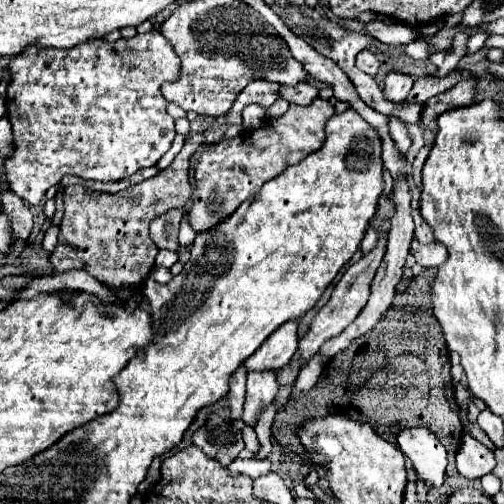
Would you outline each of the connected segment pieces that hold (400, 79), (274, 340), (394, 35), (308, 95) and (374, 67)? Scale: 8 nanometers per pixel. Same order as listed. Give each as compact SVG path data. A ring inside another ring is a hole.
M390 71L384 79L384 97L392 101L404 101L414 85L414 79L404 73Z
M286 321L262 343L262 347L250 359L246 359L244 365L248 371L254 369L278 371L292 359L296 347L298 347L298 321Z
M370 21L370 23L364 23L364 25L366 25L368 33L374 39L378 39L378 41L382 41L386 45L408 45L410 41L414 41L414 39L420 37L416 29L412 29L408 25L400 25L400 23L386 25L386 23L378 23L378 21L372 23Z
M312 83L310 85L296 85L294 89L280 87L278 97L286 99L292 105L304 105L306 107L306 105L310 105L310 101L314 101L318 97L318 87L314 87Z
M360 51L358 53L358 57L356 57L356 67L360 69L360 71L364 71L364 73L368 73L368 75L376 75L376 71L378 71L378 59L376 59L376 55L374 53L370 53L370 51Z

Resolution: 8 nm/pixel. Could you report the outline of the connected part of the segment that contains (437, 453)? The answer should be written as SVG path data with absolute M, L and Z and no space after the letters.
M426 427L406 429L398 435L398 447L412 461L420 479L440 487L446 477L446 449Z

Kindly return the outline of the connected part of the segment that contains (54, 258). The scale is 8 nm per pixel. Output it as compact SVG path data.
M204 133L192 135L174 157L172 165L162 169L156 177L128 187L126 191L104 193L90 191L82 185L64 187L64 217L60 223L58 245L50 253L54 273L84 269L108 287L138 289L154 269L154 257L158 253L158 247L150 241L148 225L158 213L166 213L166 209L172 207L184 207L188 203L192 193L188 183L188 165L192 153L202 145Z

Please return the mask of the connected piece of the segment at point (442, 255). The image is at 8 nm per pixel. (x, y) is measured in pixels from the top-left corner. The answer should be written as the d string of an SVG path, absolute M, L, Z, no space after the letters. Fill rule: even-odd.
M416 241L412 243L412 255L416 257L416 263L420 263L422 267L438 267L448 257L444 245L438 245L438 243L422 245Z

